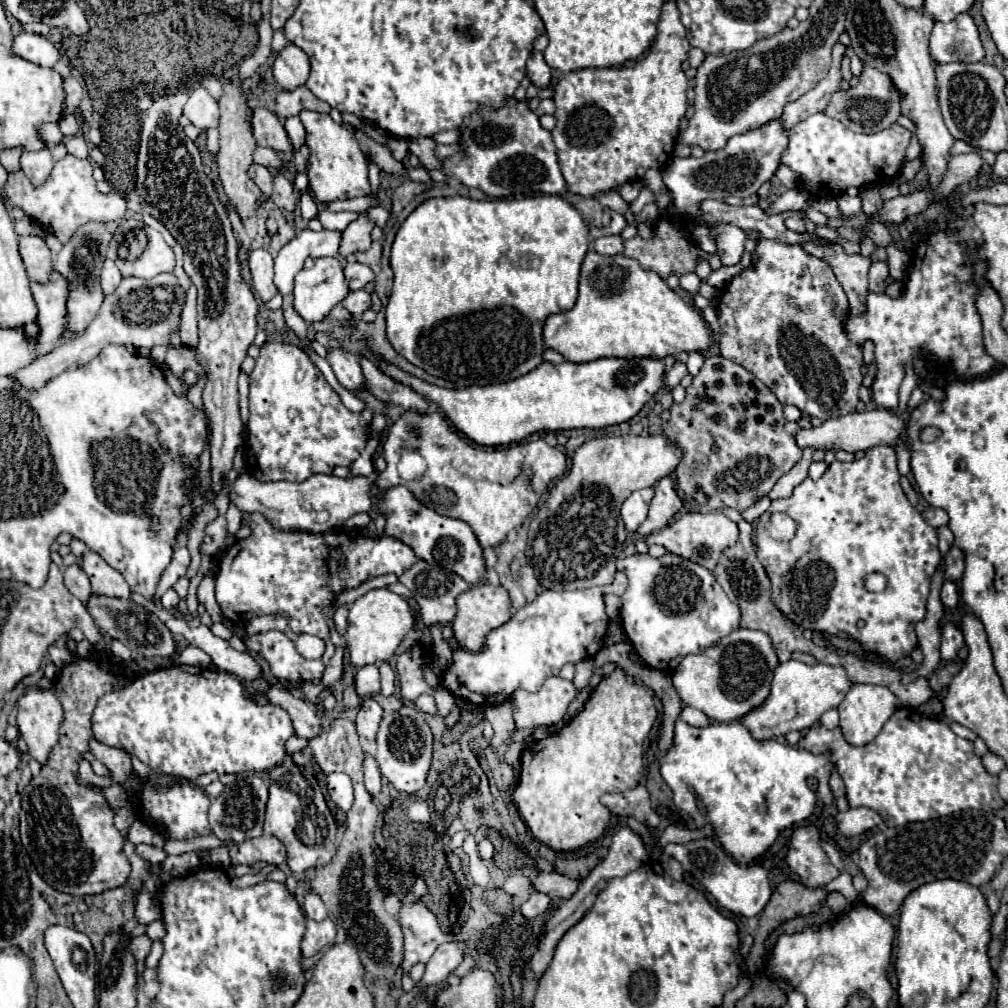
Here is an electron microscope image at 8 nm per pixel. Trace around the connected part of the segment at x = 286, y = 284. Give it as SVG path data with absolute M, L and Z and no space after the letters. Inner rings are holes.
M302 228L296 232L288 246L282 246L278 256L274 258L274 286L278 294L288 296L294 288L294 276L302 270L304 260L308 256L336 256L340 246L340 232L320 230L312 232L310 228Z

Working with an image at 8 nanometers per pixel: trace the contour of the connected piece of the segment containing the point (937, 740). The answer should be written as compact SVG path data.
M898 708L890 720L884 724L880 734L874 738L874 742L866 744L864 748L850 746L840 728L828 730L820 724L806 730L804 738L798 744L800 748L812 752L812 754L830 754L830 762L834 764L834 770L842 776L846 784L846 798L852 808L866 806L876 810L882 820L888 826L906 826L908 822L918 820L932 820L940 816L948 816L960 810L984 810L994 812L1006 806L1006 802L998 794L998 776L992 776L986 772L982 758L974 752L974 742L958 738L946 720L932 720L924 718L914 708Z

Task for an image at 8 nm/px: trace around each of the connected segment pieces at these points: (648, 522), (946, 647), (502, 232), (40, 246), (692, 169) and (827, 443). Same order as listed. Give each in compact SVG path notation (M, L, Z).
M670 476L662 478L660 482L656 482L654 486L654 498L650 502L650 512L648 512L648 518L644 520L644 524L638 528L638 534L642 536L648 536L652 532L658 532L662 530L668 520L682 508L682 500L680 496L676 494L676 488L674 488L674 482Z
M946 624L942 628L942 646L940 646L942 660L954 660L962 646L964 646L962 632L954 624Z
M448 196L448 198L430 198L416 206L412 214L402 222L392 242L390 254L390 268L394 272L394 286L386 306L386 334L390 344L398 354L402 354L414 366L426 370L432 376L444 378L454 382L458 388L468 386L488 386L490 384L490 366L492 366L492 384L496 382L510 382L516 380L530 370L534 370L542 362L542 328L548 316L564 312L574 306L578 298L578 276L580 266L588 250L588 226L584 224L580 212L568 204L562 196L526 196L526 198L512 198L512 200L472 200L466 196Z
M22 236L20 238L20 256L26 264L28 278L38 284L46 284L48 276L54 270L54 256L40 236Z
M772 120L766 126L738 134L728 140L726 148L716 152L706 152L702 158L672 158L668 166L662 168L662 180L672 192L674 206L682 216L694 218L698 216L698 206L702 200L714 198L724 200L728 194L734 196L750 196L756 194L758 188L772 178L778 170L780 156L788 144L788 132L782 128L780 120Z
M864 410L864 412L850 412L840 418L828 418L820 426L802 428L798 434L794 434L794 440L800 448L812 448L812 450L846 450L846 452L858 452L868 450L878 444L894 446L896 438L904 434L904 422L890 410Z

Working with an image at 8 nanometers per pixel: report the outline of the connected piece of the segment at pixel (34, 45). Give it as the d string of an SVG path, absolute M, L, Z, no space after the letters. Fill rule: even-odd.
M20 32L14 38L12 54L20 56L32 64L46 66L46 68L52 68L60 58L58 48L50 40L46 40L40 34L26 34L26 32Z

